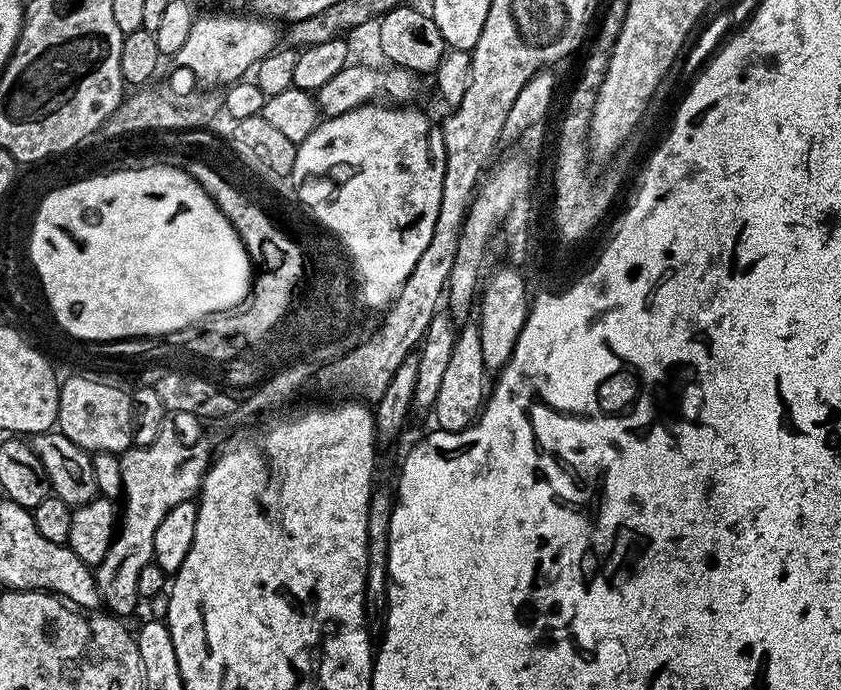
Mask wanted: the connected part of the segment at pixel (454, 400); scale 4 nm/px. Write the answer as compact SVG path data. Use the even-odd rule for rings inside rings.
M466 322L457 331L453 353L450 354L449 365L446 366L442 377L441 389L432 407L432 414L437 422L439 431L456 433L466 429L479 416L480 409L486 399L486 384L484 378L488 375L485 358L482 357L482 342L479 325Z

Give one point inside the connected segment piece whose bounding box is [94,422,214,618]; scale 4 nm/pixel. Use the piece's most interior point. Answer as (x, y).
(158, 477)

